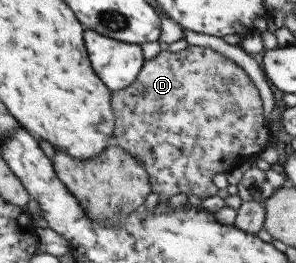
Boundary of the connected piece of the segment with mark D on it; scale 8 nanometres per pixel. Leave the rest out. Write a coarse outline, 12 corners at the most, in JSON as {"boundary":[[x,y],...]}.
{"boundary":[[208,47],[110,92],[150,191],[215,195],[268,147],[257,89]]}

